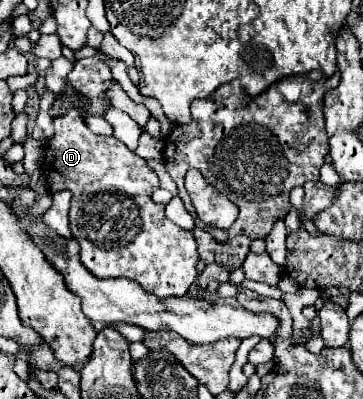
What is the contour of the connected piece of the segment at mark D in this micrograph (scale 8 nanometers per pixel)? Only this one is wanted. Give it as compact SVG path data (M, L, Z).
M71 108L71 112L53 118L55 134L45 150L45 162L43 162L43 174L47 178L49 192L61 192L69 190L73 194L71 198L71 212L69 212L69 224L71 234L81 246L81 262L83 266L93 272L97 278L129 278L139 282L147 292L153 292L159 298L165 296L183 296L187 294L189 286L197 278L197 244L189 230L179 228L165 216L165 206L155 204L151 200L153 190L159 188L157 174L147 166L147 160L131 152L123 142L119 142L113 136L99 136L93 134L81 112L77 108Z

